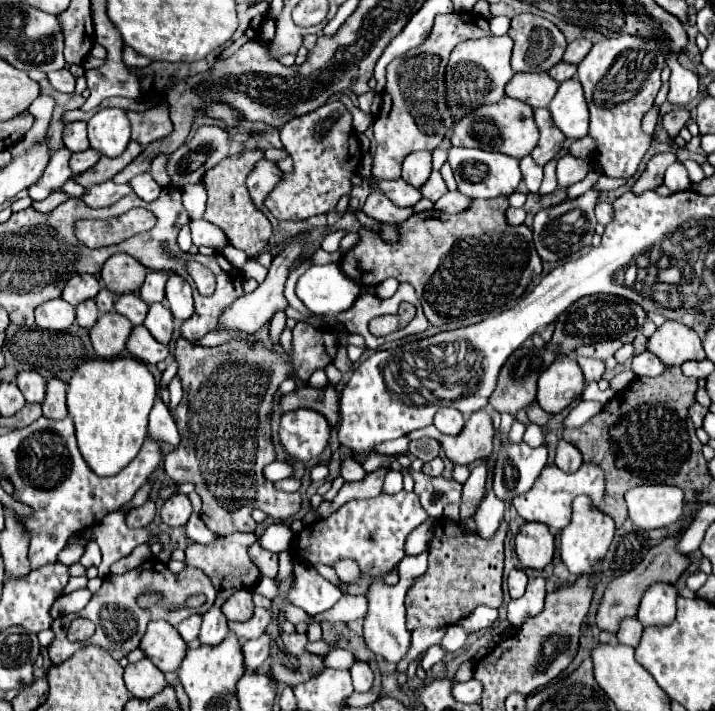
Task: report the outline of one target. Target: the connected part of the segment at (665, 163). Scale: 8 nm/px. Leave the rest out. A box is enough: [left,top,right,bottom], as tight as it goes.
[632,153,676,195]

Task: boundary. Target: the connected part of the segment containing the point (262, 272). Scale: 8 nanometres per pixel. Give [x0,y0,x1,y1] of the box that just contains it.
[242,261,266,283]

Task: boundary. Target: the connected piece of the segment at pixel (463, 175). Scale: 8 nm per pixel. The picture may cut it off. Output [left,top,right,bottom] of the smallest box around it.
[448,147,522,199]

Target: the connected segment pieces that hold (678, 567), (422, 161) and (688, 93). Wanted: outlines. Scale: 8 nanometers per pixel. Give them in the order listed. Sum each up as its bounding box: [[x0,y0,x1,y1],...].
[[596,537,690,633],[402,151,432,187],[666,55,698,105]]

